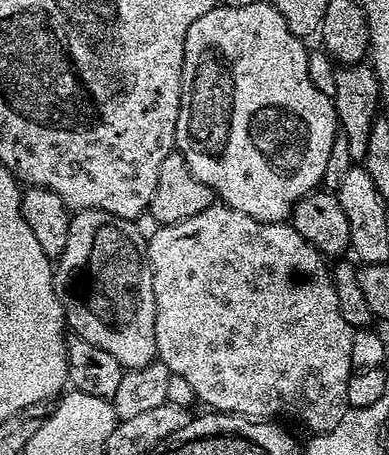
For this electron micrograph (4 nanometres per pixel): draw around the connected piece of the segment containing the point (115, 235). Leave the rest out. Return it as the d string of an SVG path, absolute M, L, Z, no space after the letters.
M100 210L74 211L74 213L71 214L69 232L65 236L65 248L61 252L61 256L54 263L53 273L55 275L55 291L63 305L63 317L66 325L69 327L70 333L74 335L74 337L80 338L81 340L89 340L89 344L93 344L95 347L109 352L109 356L113 356L113 360L117 360L117 364L121 364L124 371L145 368L149 363L156 361L155 297L153 296L151 266L147 262L147 239L141 236L141 232L137 232L137 228L132 219L113 216L109 212L101 212Z

